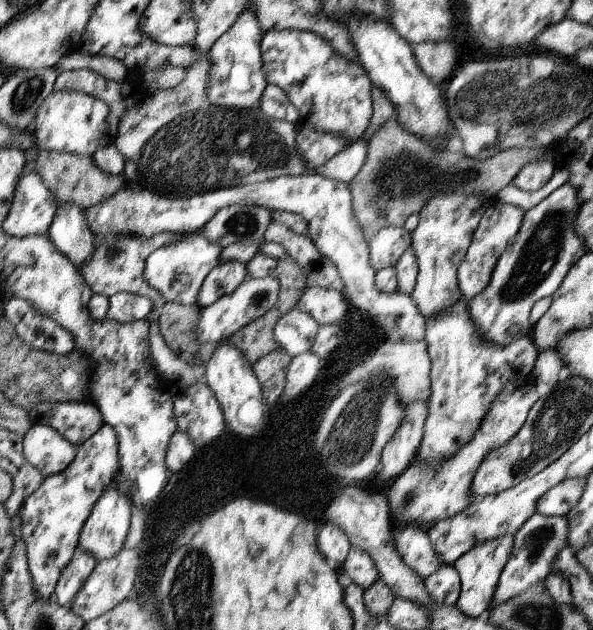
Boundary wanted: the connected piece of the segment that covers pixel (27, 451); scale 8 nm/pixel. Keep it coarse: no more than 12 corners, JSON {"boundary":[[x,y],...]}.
{"boundary":[[48,423],[23,436],[23,454],[47,478],[77,446]]}

